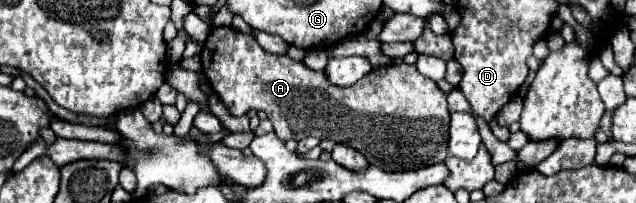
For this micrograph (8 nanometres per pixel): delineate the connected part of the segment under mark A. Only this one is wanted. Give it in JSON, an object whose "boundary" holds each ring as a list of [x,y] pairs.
{"boundary":[[[214,26],[204,42],[202,50],[202,72],[206,74],[212,90],[226,106],[232,116],[244,116],[248,110],[268,112],[268,120],[274,124],[276,136],[280,140],[302,140],[308,136],[332,138],[334,142],[348,144],[362,152],[370,164],[376,164],[388,172],[416,170],[444,162],[448,156],[448,124],[450,112],[446,104],[446,94],[440,92],[436,82],[422,76],[416,66],[408,64],[388,64],[372,68],[368,76],[358,80],[348,88],[336,88],[324,80],[322,72],[310,70],[298,62],[290,64],[290,58],[266,52],[250,34],[242,34],[232,26]]]}

